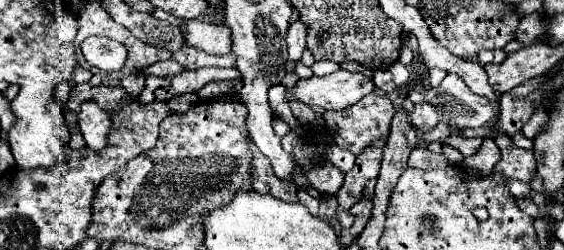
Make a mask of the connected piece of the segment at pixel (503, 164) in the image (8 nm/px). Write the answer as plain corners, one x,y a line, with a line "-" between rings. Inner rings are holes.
495,135
495,143
501,149
501,161
495,165
495,171
505,173
509,179
517,179
523,183
531,183
537,175
535,153
527,149
519,149
511,143
509,135

